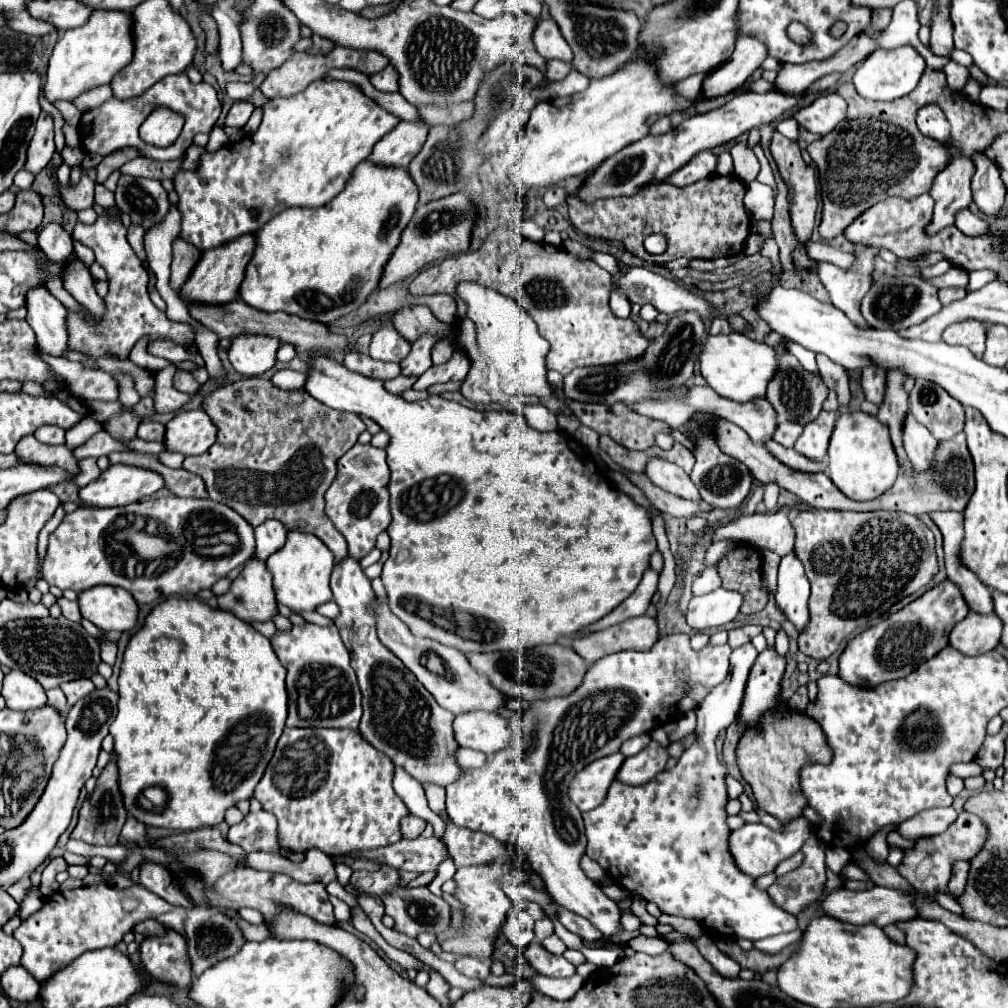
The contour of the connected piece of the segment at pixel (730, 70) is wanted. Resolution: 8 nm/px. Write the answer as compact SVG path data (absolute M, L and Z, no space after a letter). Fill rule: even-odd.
M742 36L736 40L734 54L728 62L712 70L702 82L702 96L704 98L718 98L732 94L738 90L756 68L760 68L762 60L766 58L766 46L750 36Z

